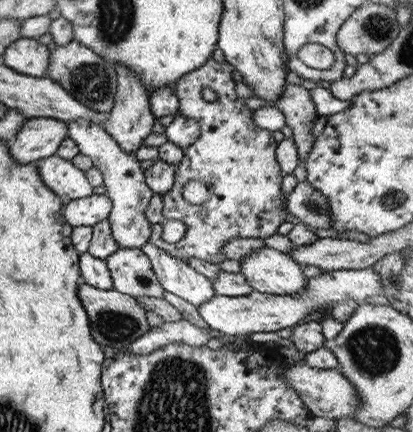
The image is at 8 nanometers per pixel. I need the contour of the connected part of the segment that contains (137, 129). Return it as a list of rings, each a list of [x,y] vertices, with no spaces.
[[[113,64],[114,71],[116,72],[116,91],[112,100],[111,110],[108,112],[106,121],[101,124],[101,128],[105,130],[116,146],[119,146],[124,153],[133,154],[140,148],[144,138],[147,138],[151,134],[151,126],[155,121],[154,116],[149,110],[148,97],[150,93],[142,85],[142,80],[129,69],[126,69],[125,65]]]

